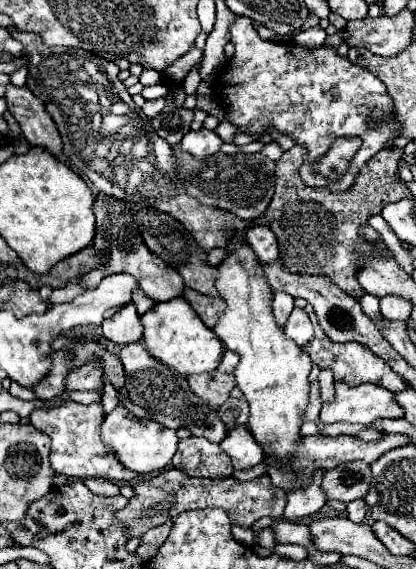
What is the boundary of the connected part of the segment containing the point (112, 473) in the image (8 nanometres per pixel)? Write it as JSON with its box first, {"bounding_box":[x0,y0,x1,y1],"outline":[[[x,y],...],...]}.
{"bounding_box":[30,402,140,482],"outline":[[[68,402],[64,406],[56,406],[52,410],[34,410],[30,414],[30,424],[34,424],[36,430],[46,432],[52,438],[52,448],[50,448],[50,464],[52,470],[68,476],[68,478],[104,478],[110,482],[134,482],[140,476],[134,474],[132,470],[120,466],[116,462],[114,454],[108,454],[108,446],[102,444],[100,438],[100,426],[104,422],[106,414],[100,406],[100,402],[92,404],[78,404],[78,402]]]}

